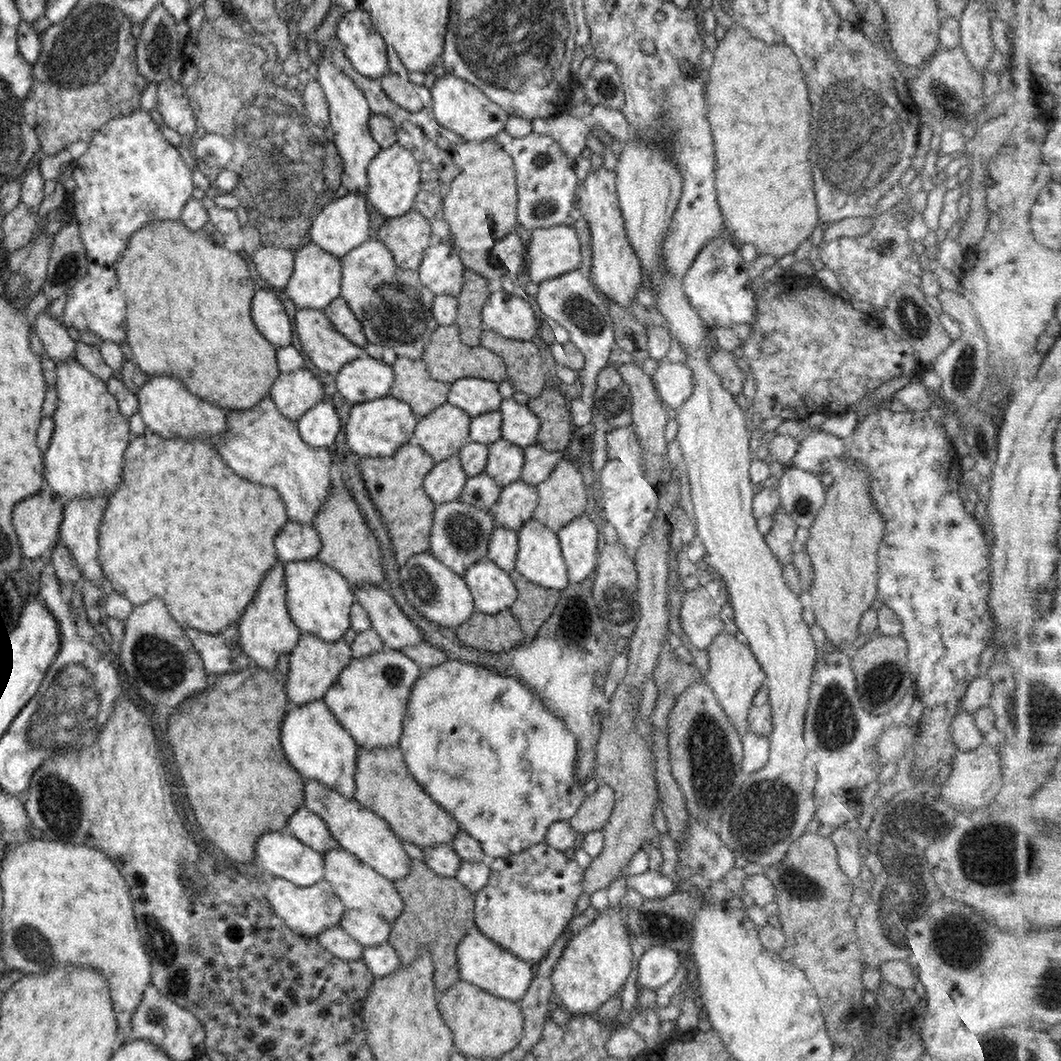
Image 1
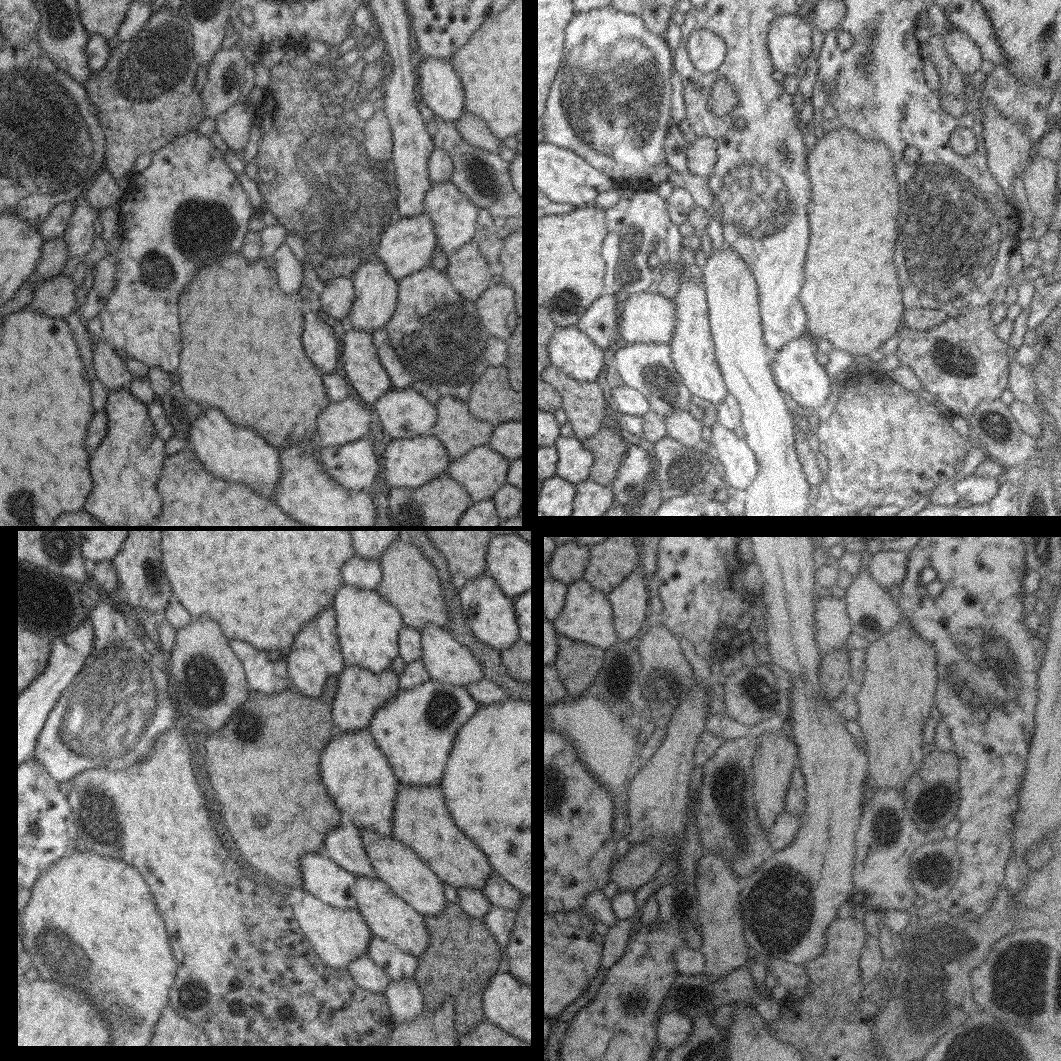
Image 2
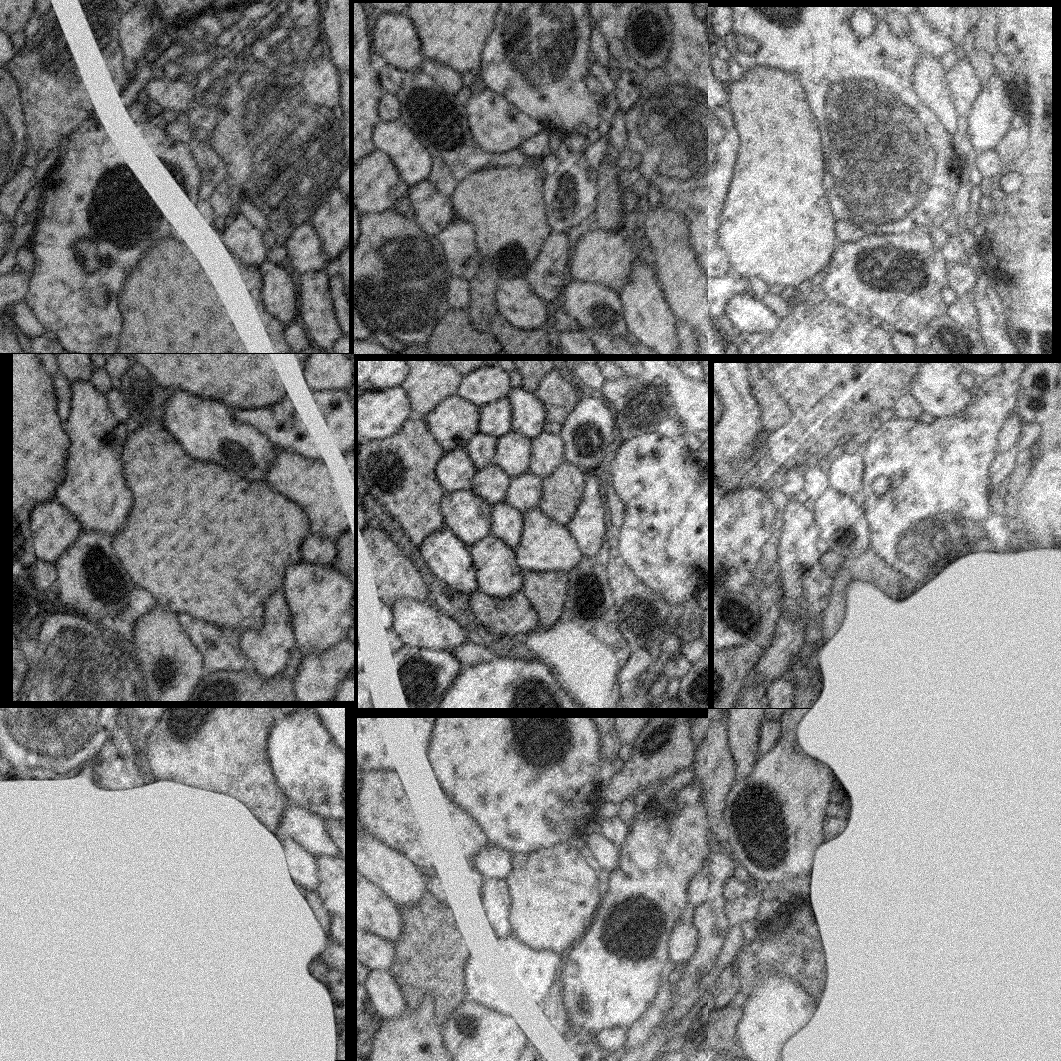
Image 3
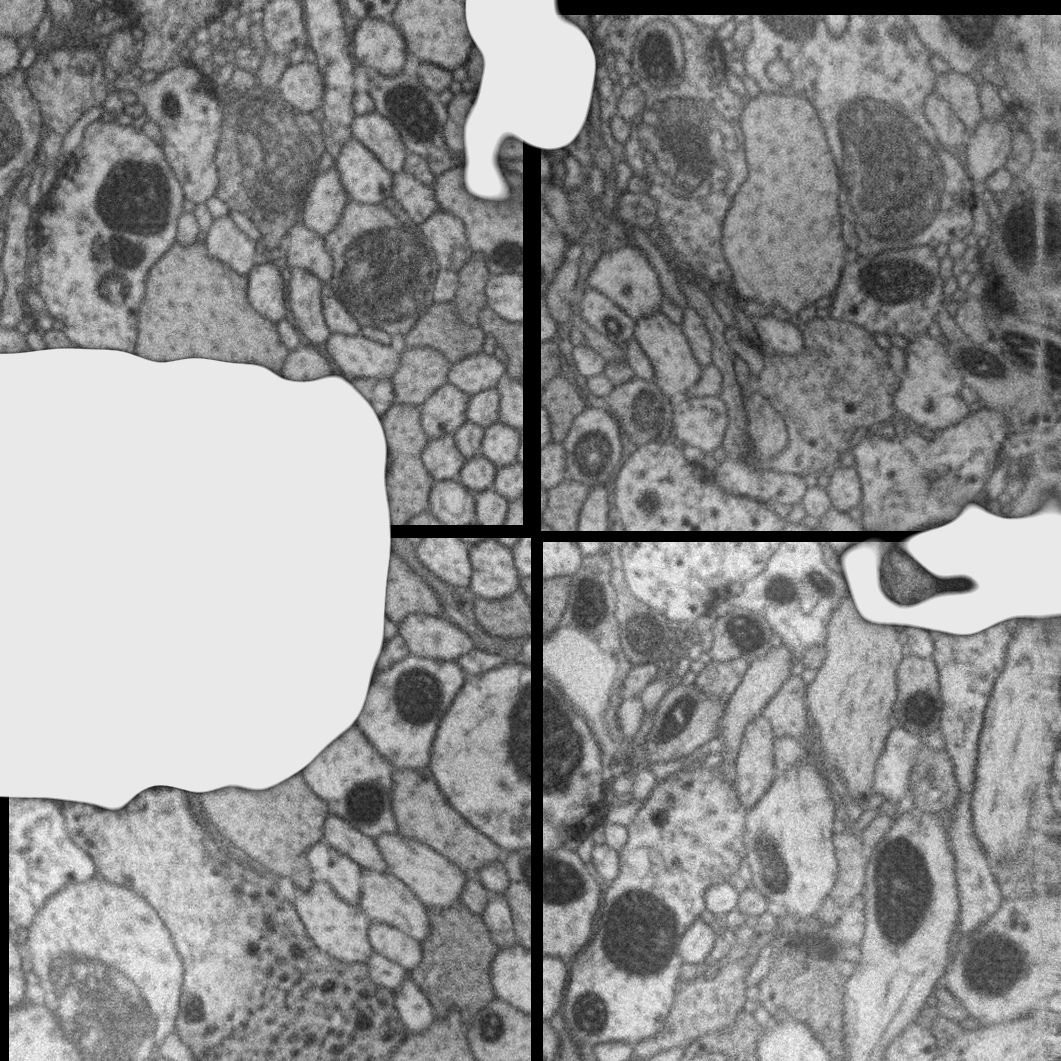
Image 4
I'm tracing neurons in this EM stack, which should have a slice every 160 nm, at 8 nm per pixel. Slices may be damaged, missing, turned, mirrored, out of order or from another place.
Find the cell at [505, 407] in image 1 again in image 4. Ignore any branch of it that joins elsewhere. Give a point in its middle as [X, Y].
[516, 410]

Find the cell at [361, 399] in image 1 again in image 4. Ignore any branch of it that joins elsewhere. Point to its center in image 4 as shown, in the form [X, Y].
[357, 357]

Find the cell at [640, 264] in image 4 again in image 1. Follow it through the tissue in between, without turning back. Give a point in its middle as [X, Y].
[553, 250]

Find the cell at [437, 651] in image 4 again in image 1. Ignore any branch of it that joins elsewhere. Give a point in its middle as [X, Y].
[396, 631]

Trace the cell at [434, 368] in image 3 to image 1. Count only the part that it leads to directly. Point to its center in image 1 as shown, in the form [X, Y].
[414, 384]

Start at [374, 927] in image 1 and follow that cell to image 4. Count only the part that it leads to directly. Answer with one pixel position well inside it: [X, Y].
[387, 940]

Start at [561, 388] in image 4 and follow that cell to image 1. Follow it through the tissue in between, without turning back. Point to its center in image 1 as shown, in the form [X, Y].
[556, 432]

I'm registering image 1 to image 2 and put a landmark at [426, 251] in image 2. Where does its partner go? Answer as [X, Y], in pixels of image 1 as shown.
[374, 215]

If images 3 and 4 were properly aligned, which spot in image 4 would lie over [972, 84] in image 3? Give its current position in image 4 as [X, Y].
[974, 101]

